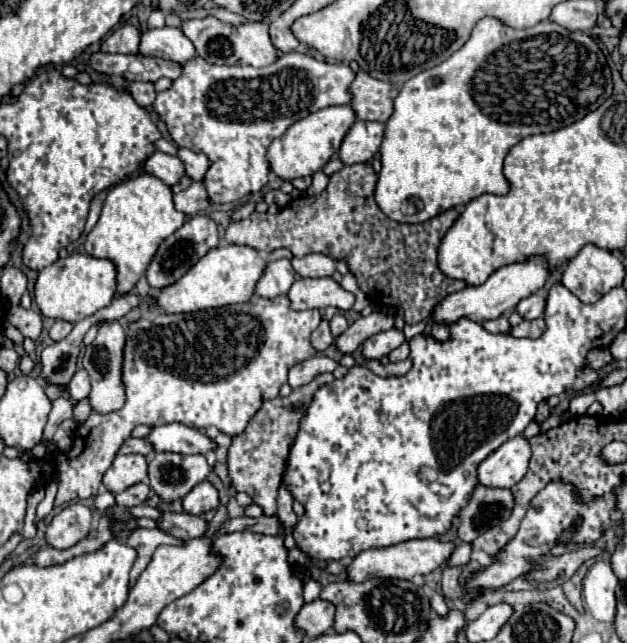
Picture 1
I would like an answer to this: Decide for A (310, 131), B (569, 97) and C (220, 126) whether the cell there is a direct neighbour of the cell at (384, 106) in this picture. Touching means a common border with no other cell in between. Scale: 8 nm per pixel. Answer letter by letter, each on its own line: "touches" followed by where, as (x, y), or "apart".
A: touches (354, 111)
B: touches (393, 107)
C: touches (350, 88)

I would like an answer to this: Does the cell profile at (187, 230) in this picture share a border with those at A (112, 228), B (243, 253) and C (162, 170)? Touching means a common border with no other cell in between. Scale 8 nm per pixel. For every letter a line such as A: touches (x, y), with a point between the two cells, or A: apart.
A: touches (162, 241)
B: touches (188, 270)
C: apart

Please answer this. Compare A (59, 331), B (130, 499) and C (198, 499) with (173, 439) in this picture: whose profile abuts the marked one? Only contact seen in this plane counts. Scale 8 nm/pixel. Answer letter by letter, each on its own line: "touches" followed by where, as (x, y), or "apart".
A: apart
B: apart
C: apart

